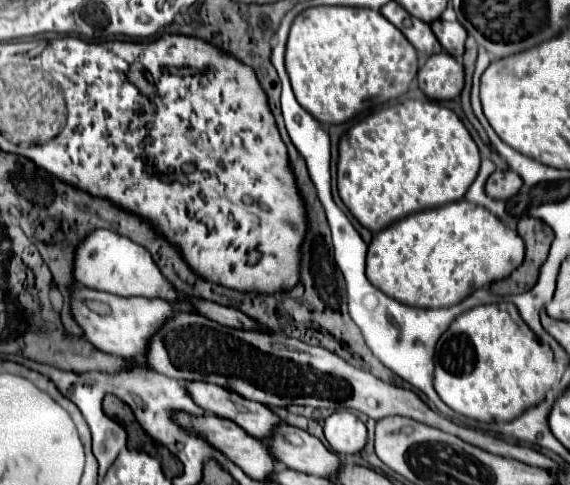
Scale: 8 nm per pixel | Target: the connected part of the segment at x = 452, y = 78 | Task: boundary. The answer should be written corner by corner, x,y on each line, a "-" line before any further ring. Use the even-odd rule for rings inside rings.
447,52
431,56
417,74
419,88
431,100
453,100
461,94
465,84
463,64
459,64

